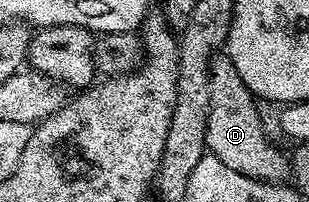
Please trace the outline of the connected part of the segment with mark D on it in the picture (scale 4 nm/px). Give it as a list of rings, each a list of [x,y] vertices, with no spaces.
[[[216,53],[209,65],[209,124],[205,128],[209,153],[217,156],[221,164],[233,168],[233,172],[241,172],[258,182],[286,183],[292,177],[291,159],[286,153],[283,155],[263,131],[260,103],[245,80],[241,80],[241,72],[237,72],[230,53]]]

